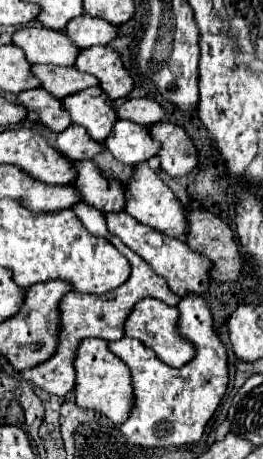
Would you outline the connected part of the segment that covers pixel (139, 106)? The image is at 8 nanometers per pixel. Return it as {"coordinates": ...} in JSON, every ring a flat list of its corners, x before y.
{"coordinates":[[127,99,119,107,119,119,129,119,139,125,153,125,165,117,165,109,153,99]]}

